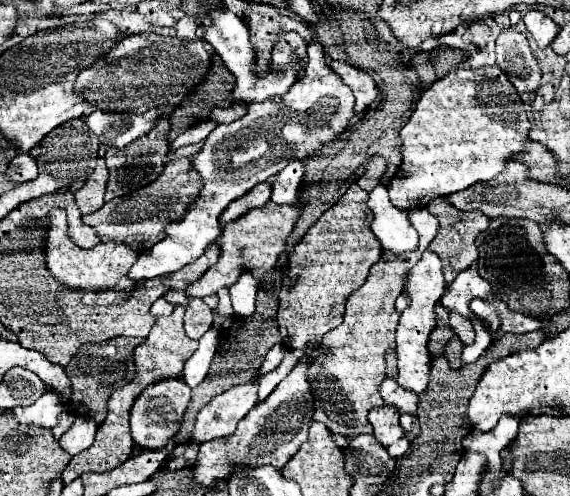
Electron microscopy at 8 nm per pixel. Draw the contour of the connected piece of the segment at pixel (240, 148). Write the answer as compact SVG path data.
M316 39L308 45L308 57L310 61L304 79L296 81L286 95L276 97L274 101L264 101L262 105L250 105L250 111L242 119L218 125L204 139L202 149L190 157L192 169L196 169L202 179L200 195L188 205L188 211L180 221L168 223L168 235L162 241L140 253L130 267L130 279L144 281L144 277L174 273L198 259L206 245L220 237L220 213L230 201L242 197L258 183L268 181L290 161L306 161L318 155L322 147L332 145L342 131L346 131L354 117L352 91L340 81L340 75L328 67L324 47Z

